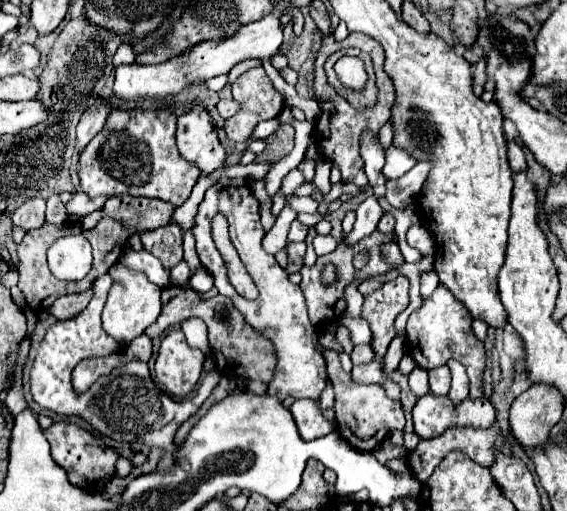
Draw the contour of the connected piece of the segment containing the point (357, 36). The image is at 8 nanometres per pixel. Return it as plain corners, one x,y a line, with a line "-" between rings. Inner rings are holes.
351,32
348,37
341,41
335,42
333,38
327,38
327,42
323,42
321,50
319,50
319,56
315,60
315,98
319,100
319,106
321,106
321,116
315,124
317,128
317,142
323,150
323,156
327,160
331,160
333,164
339,166
341,174
343,174
343,182
363,182
365,180
365,170
363,170
363,158
359,154
359,136
365,128
369,128
371,132
379,132
379,128
387,122
387,118
391,116
391,107
395,100
395,90
393,82
389,79
389,76
385,74
383,70
383,48
371,40
371,36
367,34
361,34
361,32
-
337,48
359,48
367,54
371,54
373,58
373,64
375,67
375,74
377,78
378,87
378,99
373,108
365,108
365,110
355,110
343,96
339,96
335,92
333,86
329,86
327,82
327,76
325,76
325,70
323,70
323,64
327,62
327,58
337,50

